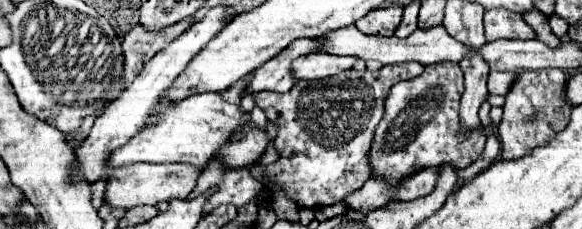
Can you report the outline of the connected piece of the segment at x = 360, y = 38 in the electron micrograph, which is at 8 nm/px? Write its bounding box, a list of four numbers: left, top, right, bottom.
[319,25,471,65]

